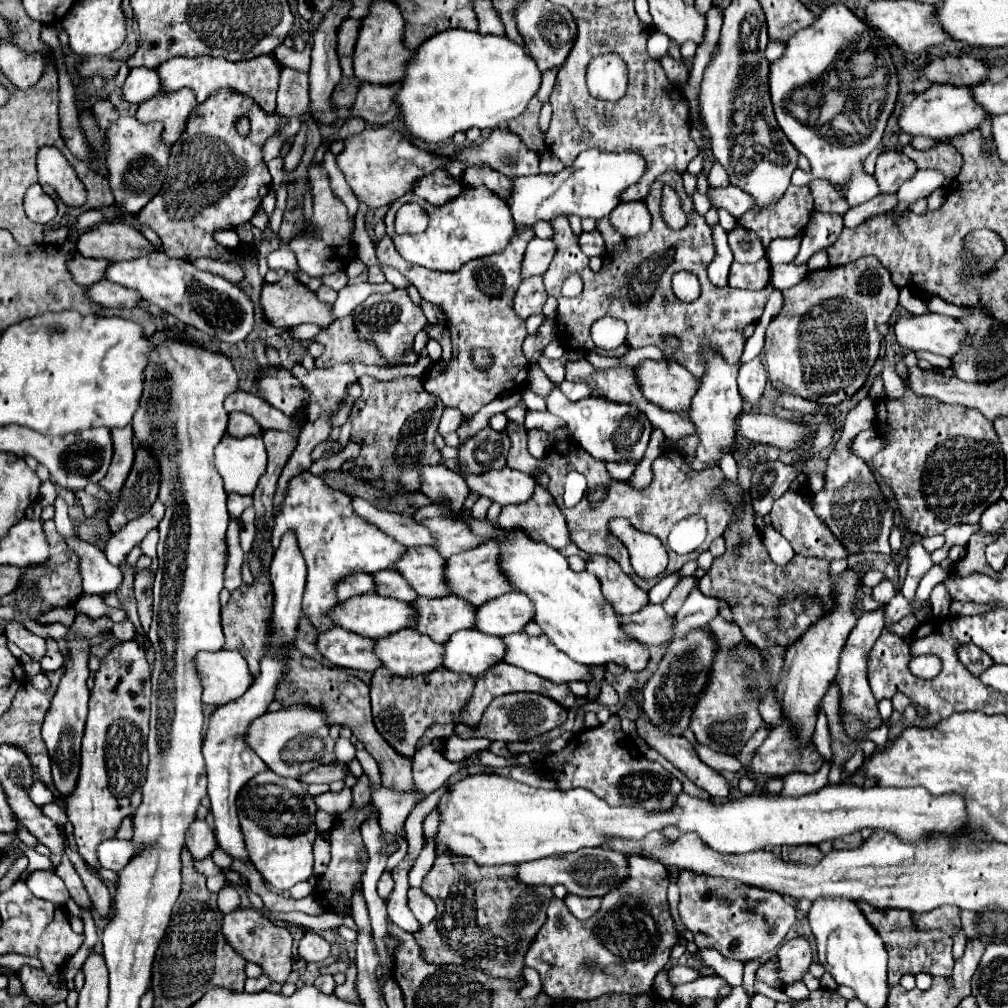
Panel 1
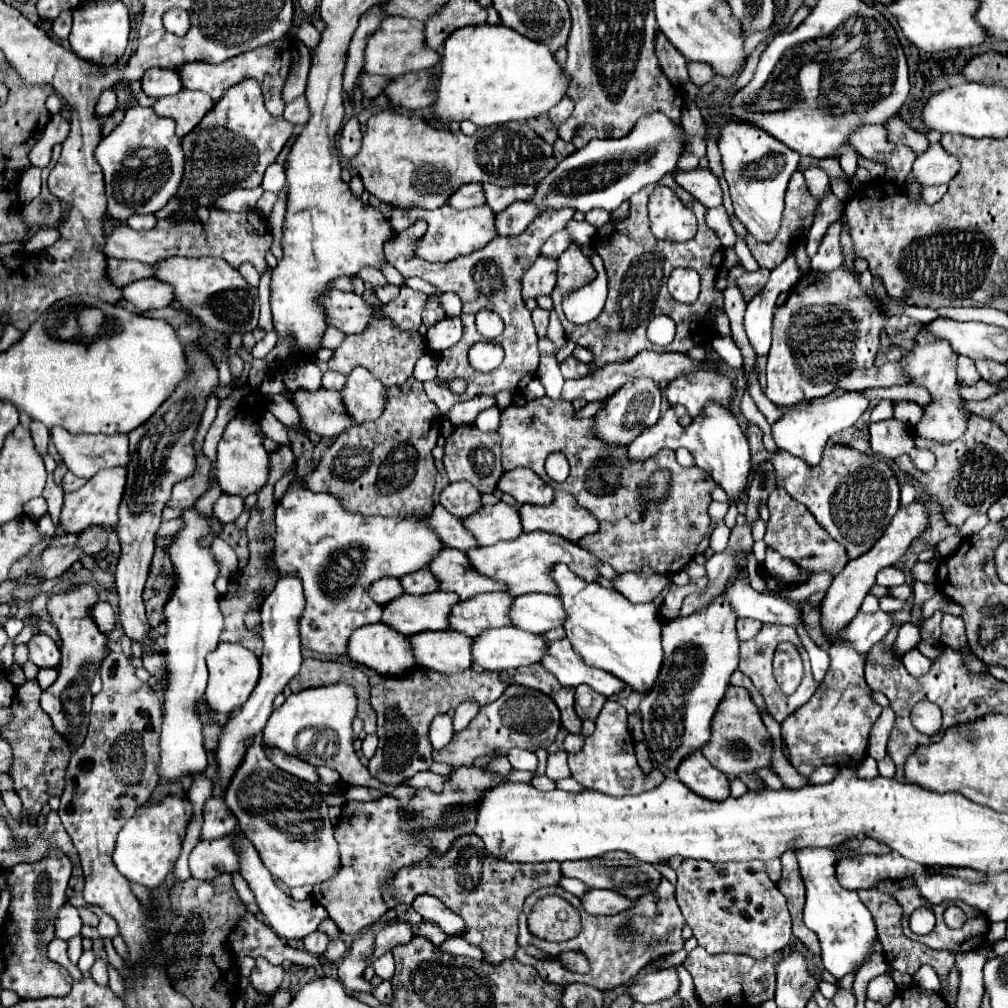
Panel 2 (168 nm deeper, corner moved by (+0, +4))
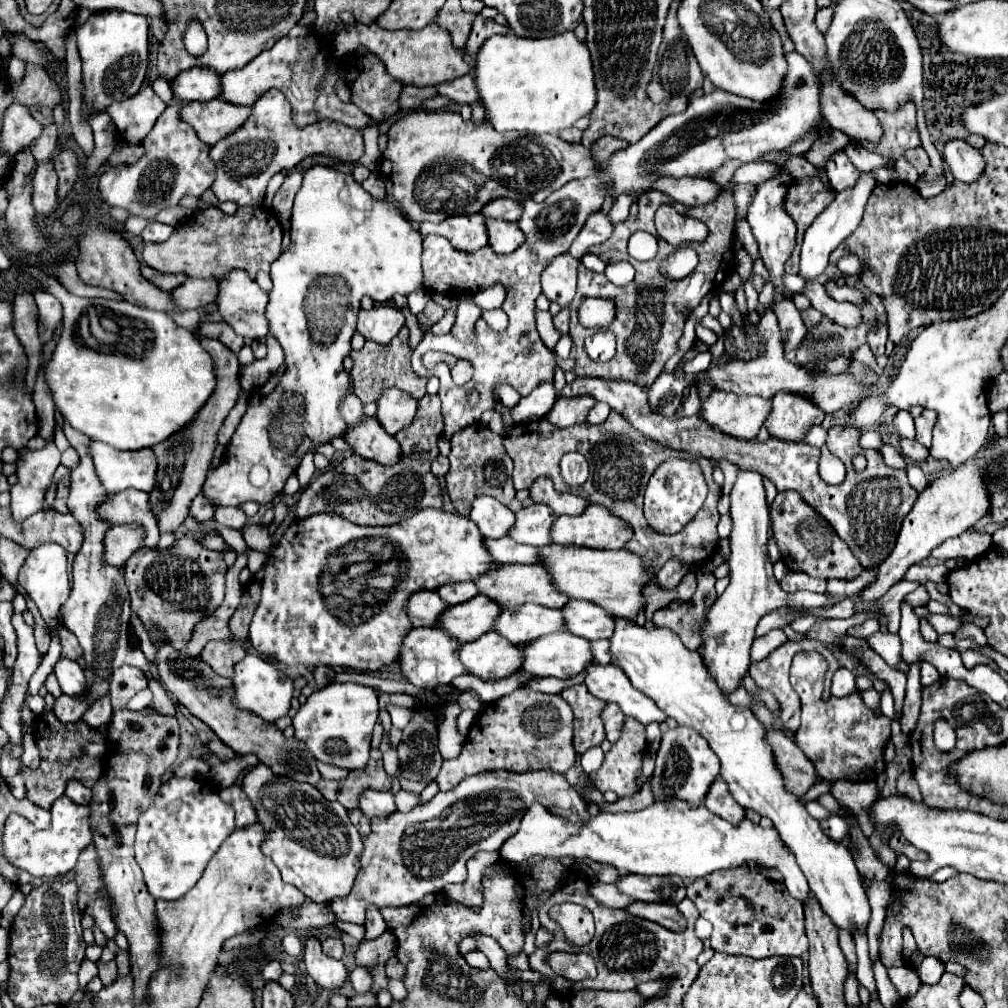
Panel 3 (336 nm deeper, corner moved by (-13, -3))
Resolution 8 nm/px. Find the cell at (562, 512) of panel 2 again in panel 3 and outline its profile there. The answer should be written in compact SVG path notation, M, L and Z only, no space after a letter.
M592 503L578 517L560 515L552 525L552 539L564 547L622 549L632 539L632 527L612 515L604 505Z

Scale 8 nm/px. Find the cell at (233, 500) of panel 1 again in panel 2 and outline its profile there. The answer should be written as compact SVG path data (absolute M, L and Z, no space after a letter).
M221 494L221 498L213 504L215 516L219 516L221 522L233 522L243 512L243 498L241 496L227 496Z

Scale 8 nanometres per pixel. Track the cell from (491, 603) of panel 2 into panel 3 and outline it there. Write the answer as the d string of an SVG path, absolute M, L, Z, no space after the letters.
M520 605L514 611L504 609L502 615L496 619L494 631L510 639L512 643L530 643L532 639L538 639L542 635L566 631L564 627L564 615L560 615L560 609L550 609L542 605Z

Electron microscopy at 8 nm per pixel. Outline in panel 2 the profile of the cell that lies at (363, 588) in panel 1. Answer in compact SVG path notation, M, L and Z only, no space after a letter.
M383 578L383 580L375 580L369 592L371 592L371 600L375 600L377 604L387 604L389 600L401 596L403 588L397 578Z

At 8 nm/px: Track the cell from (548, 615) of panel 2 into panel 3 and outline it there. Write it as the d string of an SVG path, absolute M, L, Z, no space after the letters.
M572 599L564 609L568 631L584 639L610 639L614 631L616 615L596 607L596 603L584 603L584 599Z

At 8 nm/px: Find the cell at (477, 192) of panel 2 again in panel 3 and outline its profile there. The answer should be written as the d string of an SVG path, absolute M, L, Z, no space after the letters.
M494 199L482 209L482 215L494 217L494 219L506 219L506 221L518 221L520 219L520 203L514 199Z

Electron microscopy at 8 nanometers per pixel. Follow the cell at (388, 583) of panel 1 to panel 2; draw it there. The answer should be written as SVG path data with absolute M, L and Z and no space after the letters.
M419 570L419 572L411 572L407 576L401 576L399 582L403 584L405 594L429 594L429 592L437 590L437 580L427 570Z

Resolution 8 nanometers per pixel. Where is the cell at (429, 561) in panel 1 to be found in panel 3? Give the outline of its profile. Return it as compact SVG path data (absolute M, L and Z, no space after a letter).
M504 565L496 571L488 571L480 575L474 583L480 593L488 595L498 605L502 603L502 607L520 607L524 603L538 603L544 607L560 609L564 607L564 603L570 601L568 595L560 595L560 591L552 587L552 581L548 579L548 571L544 571L544 567L540 565Z

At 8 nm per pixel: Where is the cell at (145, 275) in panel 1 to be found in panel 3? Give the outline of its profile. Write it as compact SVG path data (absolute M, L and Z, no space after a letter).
M234 269L220 279L216 305L224 321L230 323L238 335L250 339L262 339L268 335L268 321L264 317L268 293L264 293L244 271Z

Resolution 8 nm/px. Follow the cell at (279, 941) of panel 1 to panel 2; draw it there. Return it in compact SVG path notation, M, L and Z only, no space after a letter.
M257 958L255 962L257 964L251 972L251 984L263 994L273 994L283 982L283 976L285 976L283 966L275 966L265 958Z

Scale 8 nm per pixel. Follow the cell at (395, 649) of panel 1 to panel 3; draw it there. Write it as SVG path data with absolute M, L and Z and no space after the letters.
M488 631L480 639L464 643L460 647L460 659L472 675L488 681L504 679L520 671L524 665L524 651L520 645L500 637L500 633Z

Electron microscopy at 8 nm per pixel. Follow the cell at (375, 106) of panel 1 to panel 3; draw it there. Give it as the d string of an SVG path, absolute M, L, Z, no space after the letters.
M464 75L460 79L454 79L450 83L442 83L436 87L440 95L448 97L456 103L476 103L480 97L476 95L476 85L472 83L472 75Z

